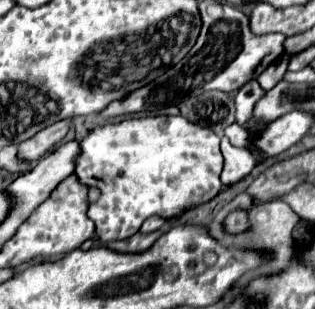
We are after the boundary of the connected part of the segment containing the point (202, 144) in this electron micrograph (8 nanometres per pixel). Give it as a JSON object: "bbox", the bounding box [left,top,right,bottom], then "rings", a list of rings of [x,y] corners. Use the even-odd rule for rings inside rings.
{"bbox":[74,114,224,245],"rings":[[[148,114],[120,123],[108,123],[90,131],[80,145],[84,155],[78,159],[74,173],[80,175],[78,179],[84,185],[102,191],[102,197],[90,205],[88,217],[94,221],[96,235],[104,245],[132,237],[150,215],[160,215],[164,219],[180,215],[184,209],[210,201],[222,189],[220,173],[224,157],[220,151],[220,137],[212,133],[212,129],[196,125],[184,117]]]}

